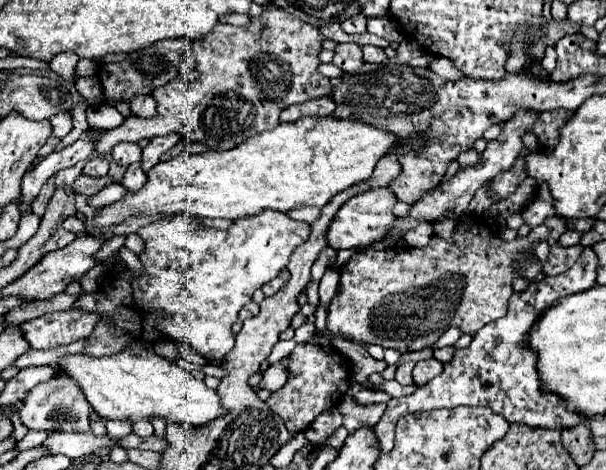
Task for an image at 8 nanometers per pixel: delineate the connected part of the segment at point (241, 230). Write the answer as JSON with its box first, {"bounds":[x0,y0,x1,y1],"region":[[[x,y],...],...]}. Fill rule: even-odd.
{"bounds":[74,210,310,362],"region":[[[264,210],[256,216],[236,218],[228,230],[216,230],[188,220],[186,214],[174,214],[138,228],[136,234],[146,244],[146,252],[140,256],[146,276],[126,270],[114,276],[110,286],[106,276],[96,294],[84,294],[74,302],[74,308],[102,316],[84,354],[108,356],[120,352],[132,336],[156,340],[156,332],[160,332],[166,338],[184,340],[206,360],[218,362],[234,346],[230,328],[238,320],[238,312],[252,300],[254,290],[288,266],[292,252],[308,240],[310,224],[292,220],[278,210]],[[108,322],[116,322],[126,334],[112,334]]]}

